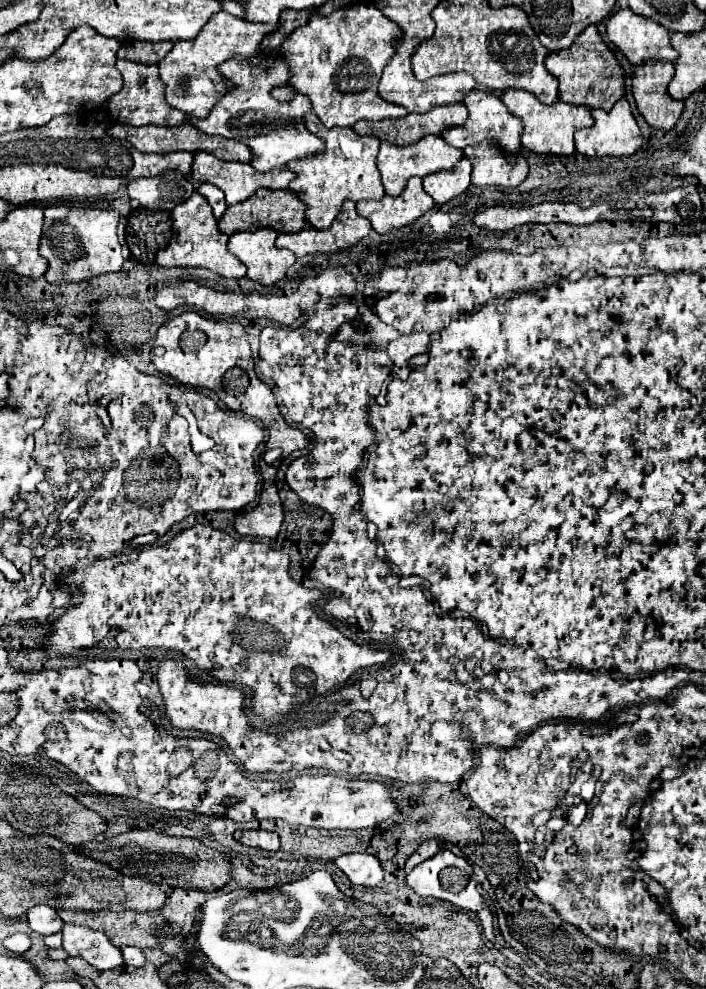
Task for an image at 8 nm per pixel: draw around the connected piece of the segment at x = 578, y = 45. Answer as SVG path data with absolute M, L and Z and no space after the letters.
M588 26L576 38L572 48L552 52L546 58L546 68L560 82L560 100L562 102L570 102L570 104L586 106L586 108L602 108L610 112L612 106L626 94L624 70L618 64L616 54L612 54L612 50L600 38L596 26Z

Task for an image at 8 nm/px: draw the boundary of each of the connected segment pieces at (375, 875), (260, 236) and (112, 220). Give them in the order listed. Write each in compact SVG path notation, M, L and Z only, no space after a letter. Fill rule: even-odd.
M344 854L334 860L334 864L348 876L352 884L374 888L382 882L384 872L376 856L372 854Z
M260 228L256 232L244 230L232 234L228 240L230 254L234 254L248 268L246 276L262 286L274 286L296 262L290 250L280 250L274 246L276 236L276 230Z
M68 206L44 208L44 234L40 242L40 254L48 260L48 272L44 274L44 278L50 284L64 284L86 282L100 274L118 272L124 262L116 236L118 218L120 214L116 210Z

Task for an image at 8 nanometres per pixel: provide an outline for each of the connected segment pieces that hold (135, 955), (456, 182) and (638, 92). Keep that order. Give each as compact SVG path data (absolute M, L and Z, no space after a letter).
M126 946L126 948L122 950L122 958L124 958L124 962L126 962L128 966L142 966L142 964L146 962L142 950L140 950L140 948L130 948L130 946Z
M462 158L452 170L426 176L422 180L424 190L434 198L436 204L446 204L448 200L460 196L470 186L470 172L472 164L468 162L468 158Z
M650 60L634 68L632 94L638 112L658 130L672 130L684 110L684 102L670 98L668 84L674 78L674 64Z

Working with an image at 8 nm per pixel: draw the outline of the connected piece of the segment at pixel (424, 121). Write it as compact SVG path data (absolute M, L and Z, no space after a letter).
M464 104L458 106L438 106L426 114L408 114L398 120L382 122L356 122L352 128L356 134L376 136L384 142L396 146L410 146L428 134L440 136L450 126L464 126L468 110Z

